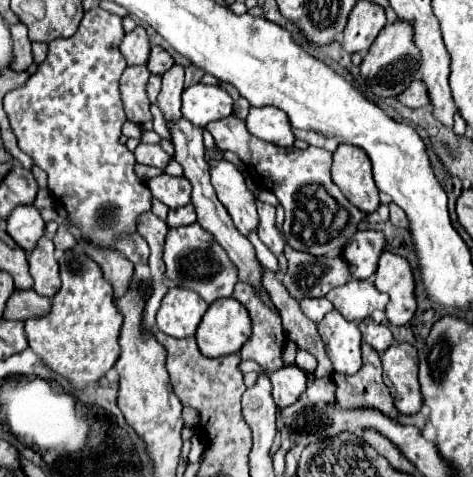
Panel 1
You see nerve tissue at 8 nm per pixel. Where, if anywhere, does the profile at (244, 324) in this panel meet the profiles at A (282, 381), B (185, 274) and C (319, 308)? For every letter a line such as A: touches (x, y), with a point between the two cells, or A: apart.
A: apart
B: touches (218, 298)
C: apart

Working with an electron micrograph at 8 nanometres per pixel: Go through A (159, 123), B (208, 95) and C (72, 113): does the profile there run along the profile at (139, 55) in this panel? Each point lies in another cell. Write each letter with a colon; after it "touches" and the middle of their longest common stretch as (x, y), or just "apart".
A: apart
B: apart
C: touches (120, 50)

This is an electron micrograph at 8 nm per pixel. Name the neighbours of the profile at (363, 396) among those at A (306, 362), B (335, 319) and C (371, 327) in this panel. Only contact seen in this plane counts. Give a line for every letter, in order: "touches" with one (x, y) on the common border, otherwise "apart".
A: apart
B: touches (358, 370)
C: touches (371, 346)

